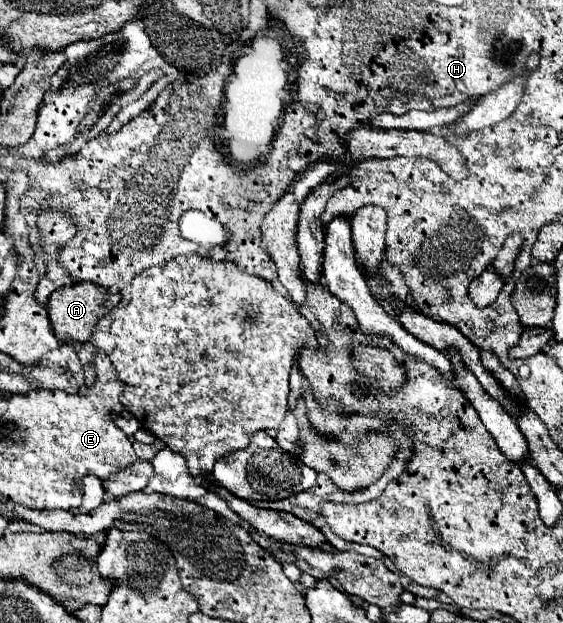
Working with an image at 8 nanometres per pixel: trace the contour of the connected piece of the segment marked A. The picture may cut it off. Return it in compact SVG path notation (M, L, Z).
M77 282L65 288L59 288L51 294L49 302L47 302L47 310L49 310L49 320L51 326L55 330L55 336L61 342L87 342L93 334L95 324L107 314L111 312L113 306L117 306L121 302L121 294L119 292L107 292L107 288L91 284L91 282Z

